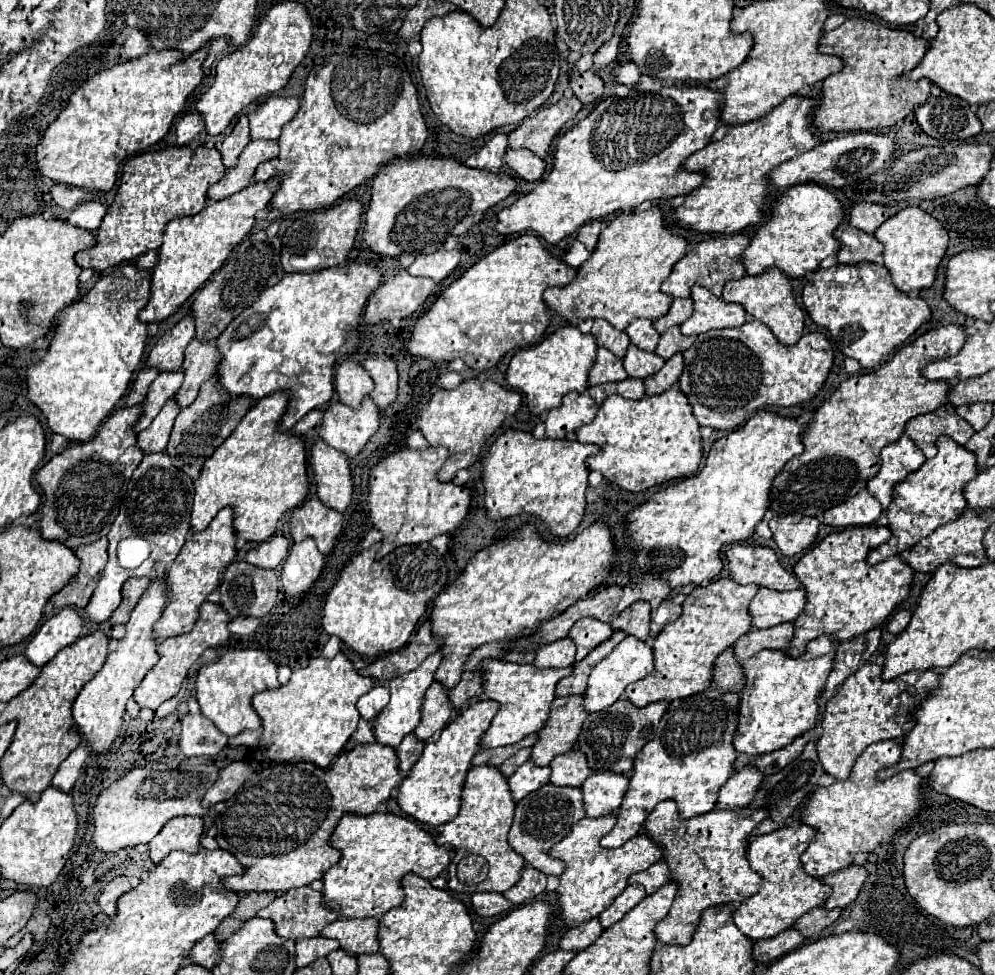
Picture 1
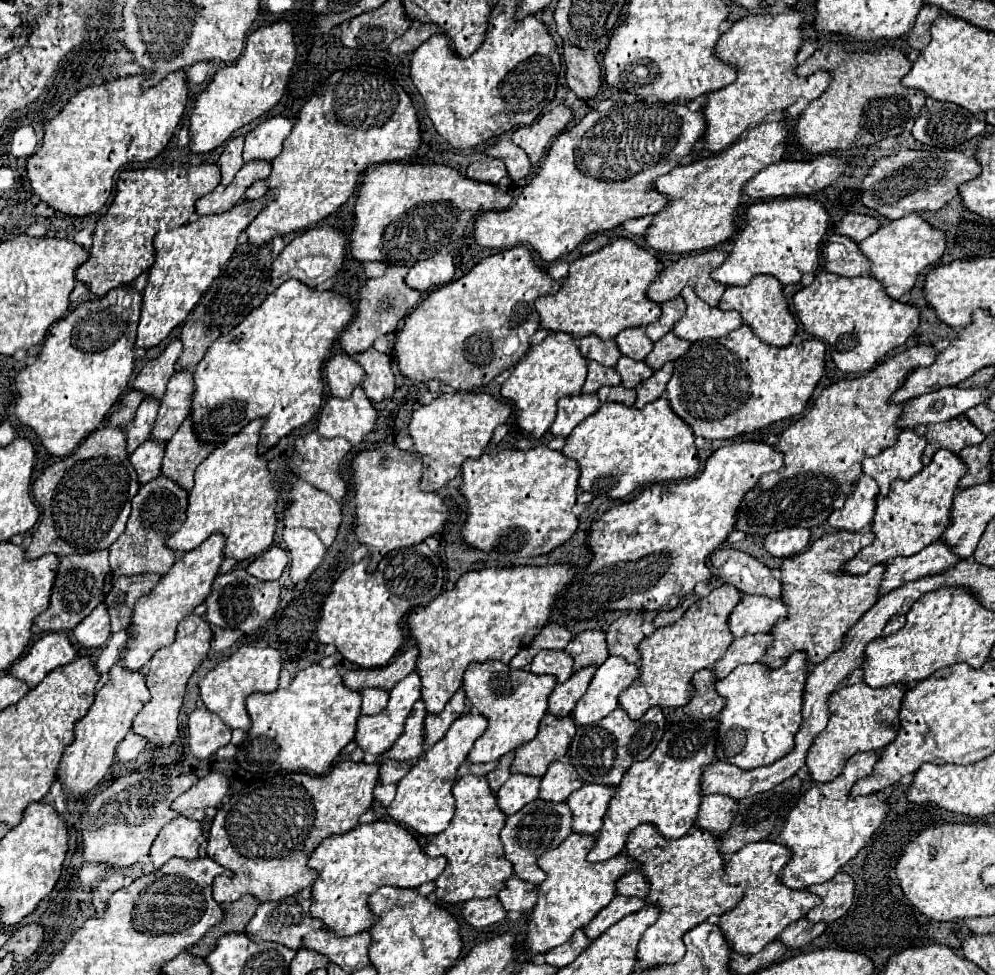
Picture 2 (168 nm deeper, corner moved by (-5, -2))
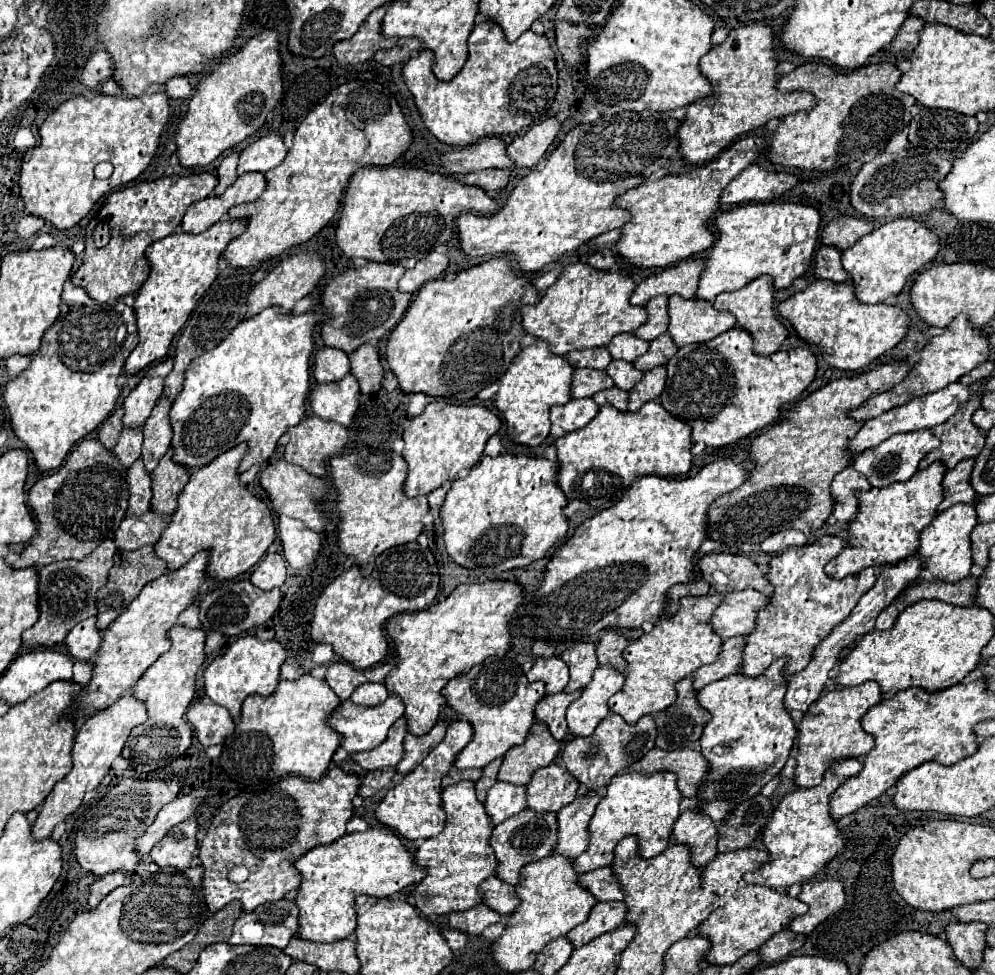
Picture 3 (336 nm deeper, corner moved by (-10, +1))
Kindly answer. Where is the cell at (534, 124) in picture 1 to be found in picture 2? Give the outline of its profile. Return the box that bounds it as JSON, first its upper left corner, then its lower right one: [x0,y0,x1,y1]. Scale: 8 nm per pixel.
[511,104,573,164]

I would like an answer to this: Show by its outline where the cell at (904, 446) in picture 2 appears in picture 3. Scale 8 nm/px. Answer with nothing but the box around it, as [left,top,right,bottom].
[852,429,940,487]

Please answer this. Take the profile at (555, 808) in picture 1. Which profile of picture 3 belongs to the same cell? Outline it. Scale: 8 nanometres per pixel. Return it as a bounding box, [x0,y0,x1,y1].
[490,809,558,885]

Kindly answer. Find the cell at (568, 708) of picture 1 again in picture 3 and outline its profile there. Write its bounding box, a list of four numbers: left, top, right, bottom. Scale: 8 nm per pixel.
[498,723,562,785]

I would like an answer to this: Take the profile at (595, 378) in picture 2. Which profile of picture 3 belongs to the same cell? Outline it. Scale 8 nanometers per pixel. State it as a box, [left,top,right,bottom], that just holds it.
[572,369,614,399]

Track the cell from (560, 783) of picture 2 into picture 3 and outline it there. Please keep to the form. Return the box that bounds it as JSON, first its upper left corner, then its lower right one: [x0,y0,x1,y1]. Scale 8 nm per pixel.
[528,763,580,811]

